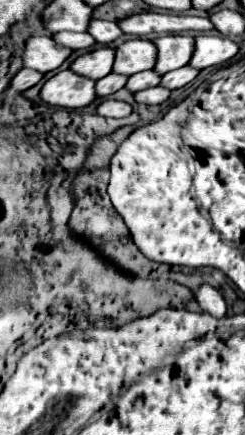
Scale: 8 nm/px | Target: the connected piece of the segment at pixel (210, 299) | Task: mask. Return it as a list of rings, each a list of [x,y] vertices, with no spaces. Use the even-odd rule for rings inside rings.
[[[201,285],[197,291],[195,291],[195,299],[197,303],[201,305],[201,309],[209,315],[213,315],[215,319],[221,319],[225,317],[227,313],[227,305],[225,305],[225,299],[221,297],[221,293],[211,287],[211,285]]]

